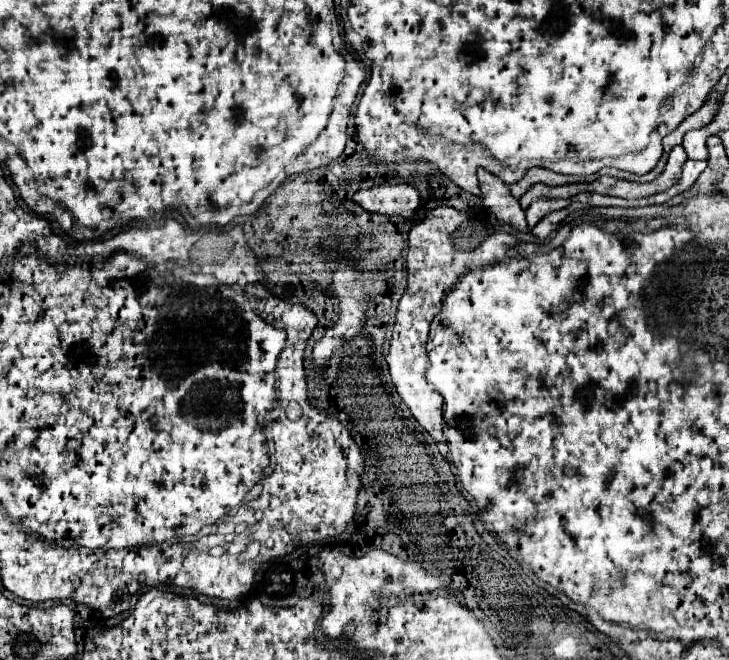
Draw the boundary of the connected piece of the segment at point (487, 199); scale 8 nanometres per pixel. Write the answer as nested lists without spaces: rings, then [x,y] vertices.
[[[478,168],[478,182],[480,182],[480,200],[482,204],[500,220],[500,222],[508,222],[514,228],[526,232],[526,216],[524,210],[520,208],[518,200],[512,198],[512,194],[508,192],[508,184],[504,184],[498,176],[490,174],[484,168]]]

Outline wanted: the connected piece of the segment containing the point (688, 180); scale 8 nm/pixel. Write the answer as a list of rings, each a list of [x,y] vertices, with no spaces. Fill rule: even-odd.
[[[688,158],[688,160],[684,162],[684,166],[682,166],[680,180],[678,180],[672,188],[668,188],[666,192],[660,192],[660,194],[654,194],[654,196],[650,196],[650,198],[644,198],[644,200],[642,200],[642,206],[668,202],[672,196],[676,196],[676,194],[688,190],[688,188],[696,182],[696,178],[704,172],[704,168],[706,168],[706,162],[696,162],[696,160],[690,160],[690,158]]]

